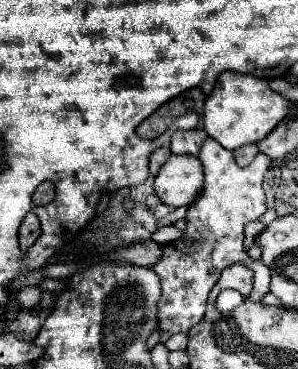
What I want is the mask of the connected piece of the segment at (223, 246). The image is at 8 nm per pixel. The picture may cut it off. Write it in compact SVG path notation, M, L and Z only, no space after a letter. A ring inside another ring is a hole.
M207 137L199 159L205 171L205 185L201 195L191 203L187 211L187 229L183 237L165 247L163 259L153 265L161 277L163 305L159 305L159 327L169 333L185 333L199 319L203 319L205 303L211 287L219 279L221 271L231 263L249 259L243 251L243 227L249 221L259 219L267 205L262 183L272 160L263 153L254 160L254 169L241 169L233 159L233 151L217 145L215 139Z

